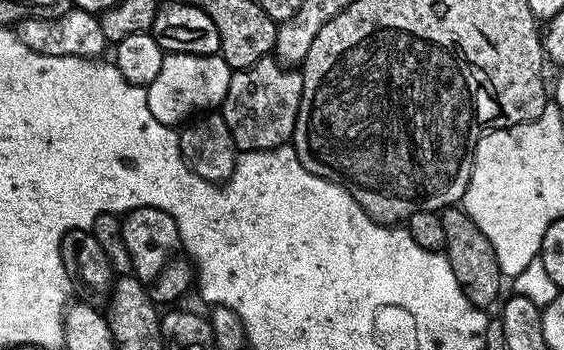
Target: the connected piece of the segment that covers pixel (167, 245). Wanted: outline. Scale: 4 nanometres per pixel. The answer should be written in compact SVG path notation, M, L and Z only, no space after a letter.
M137 208L134 212L126 212L124 213L123 219L121 220L121 233L123 234L123 240L125 245L127 246L127 252L131 254L131 262L133 263L132 275L136 276L142 283L145 285L145 289L147 290L147 294L158 306L164 306L164 304L172 305L174 302L172 300L177 300L181 295L184 294L185 291L188 290L189 287L194 287L195 284L195 264L191 259L188 252L185 251L185 247L183 246L183 242L179 238L179 226L175 226L175 218L171 218L171 214L167 214L163 210L159 210L158 208Z

